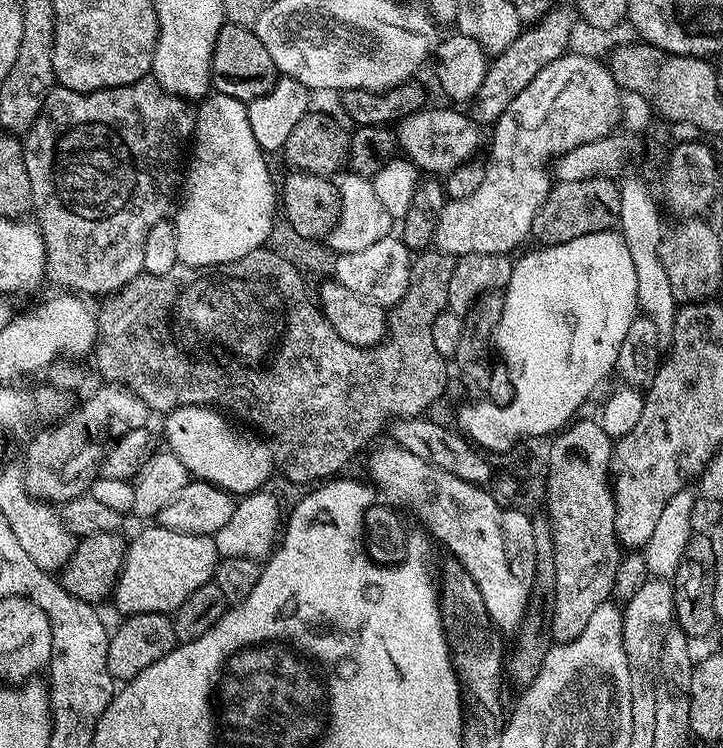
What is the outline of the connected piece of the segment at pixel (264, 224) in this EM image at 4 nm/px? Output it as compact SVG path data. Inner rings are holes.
M213 91L199 101L198 107L194 112L194 127L190 137L190 152L192 148L192 157L188 160L188 173L184 176L184 201L181 202L180 209L176 212L176 254L174 254L175 259L179 263L191 268L234 262L238 258L250 254L255 248L265 247L267 240L264 239L272 232L272 211L277 211L278 208L278 196L274 191L274 184L272 188L272 176L268 173L267 162L264 161L266 159L265 153L258 146L258 142L254 138L254 130L250 130L247 103L238 98L230 98L226 94Z

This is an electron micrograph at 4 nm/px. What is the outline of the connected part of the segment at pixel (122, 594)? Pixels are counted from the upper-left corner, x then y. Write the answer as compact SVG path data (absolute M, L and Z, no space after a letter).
M151 527L142 529L132 544L130 540L120 577L112 589L111 603L116 603L117 610L121 612L119 615L124 618L151 612L171 614L186 602L186 598L190 598L190 594L194 594L194 590L198 590L198 586L209 583L215 574L218 557L213 537Z

